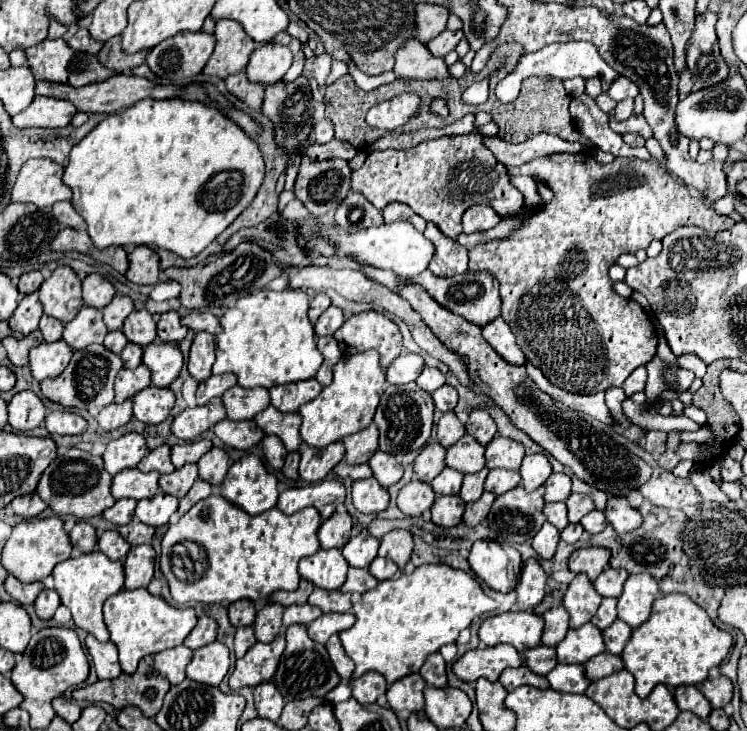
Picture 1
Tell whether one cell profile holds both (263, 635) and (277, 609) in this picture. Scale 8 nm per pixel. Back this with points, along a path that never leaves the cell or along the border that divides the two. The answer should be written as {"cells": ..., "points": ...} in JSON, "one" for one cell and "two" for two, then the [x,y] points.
{"cells":"one","points":[[259,624]]}

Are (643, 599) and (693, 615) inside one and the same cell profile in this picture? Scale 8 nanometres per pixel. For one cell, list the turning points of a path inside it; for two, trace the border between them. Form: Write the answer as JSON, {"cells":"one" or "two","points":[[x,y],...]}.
{"cells":"two","points":[[632,629],[637,629],[639,628],[639,626],[641,626],[641,624],[647,622],[647,620],[650,618],[653,604],[661,594]]}

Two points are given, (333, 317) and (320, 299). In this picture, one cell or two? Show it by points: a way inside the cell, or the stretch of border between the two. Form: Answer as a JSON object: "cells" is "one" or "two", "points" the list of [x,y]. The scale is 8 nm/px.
{"cells":"two","points":[[314,325],[319,316],[329,306],[332,306]]}

